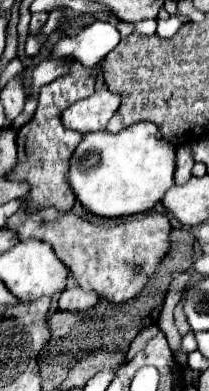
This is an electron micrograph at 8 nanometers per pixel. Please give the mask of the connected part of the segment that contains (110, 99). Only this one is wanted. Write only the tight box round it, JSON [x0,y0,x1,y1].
[61,88,119,134]

